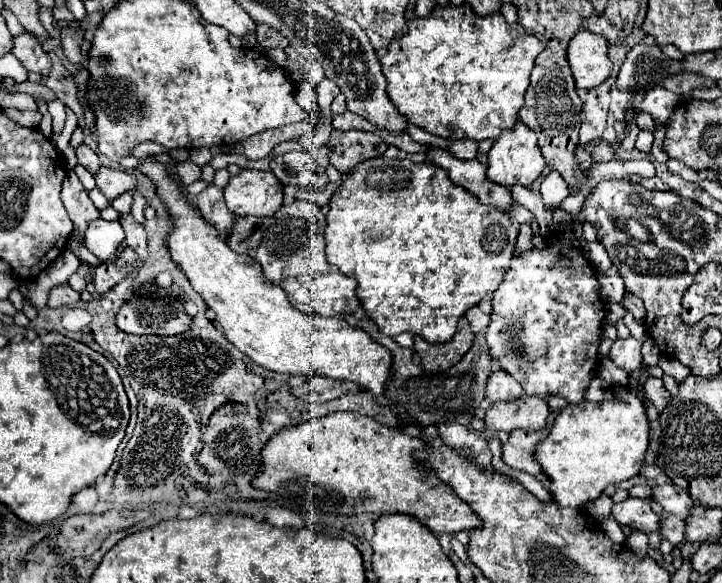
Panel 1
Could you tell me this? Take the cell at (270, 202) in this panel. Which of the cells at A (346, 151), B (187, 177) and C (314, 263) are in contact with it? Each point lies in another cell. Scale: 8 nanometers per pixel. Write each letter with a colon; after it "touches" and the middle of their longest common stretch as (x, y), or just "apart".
A: apart
B: apart
C: touches (260, 216)

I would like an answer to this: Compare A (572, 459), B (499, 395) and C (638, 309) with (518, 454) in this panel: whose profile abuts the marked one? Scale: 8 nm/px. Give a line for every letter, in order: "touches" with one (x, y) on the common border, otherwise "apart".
A: touches (536, 451)
B: apart
C: apart

